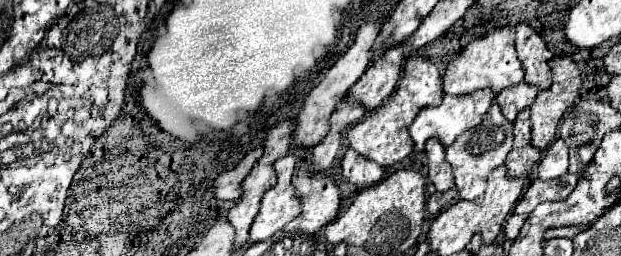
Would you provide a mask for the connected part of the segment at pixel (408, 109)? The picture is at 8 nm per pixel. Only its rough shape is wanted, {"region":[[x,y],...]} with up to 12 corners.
{"region":[[410,57],[404,77],[346,141],[368,161],[412,153],[408,125],[442,103],[434,63]]}

